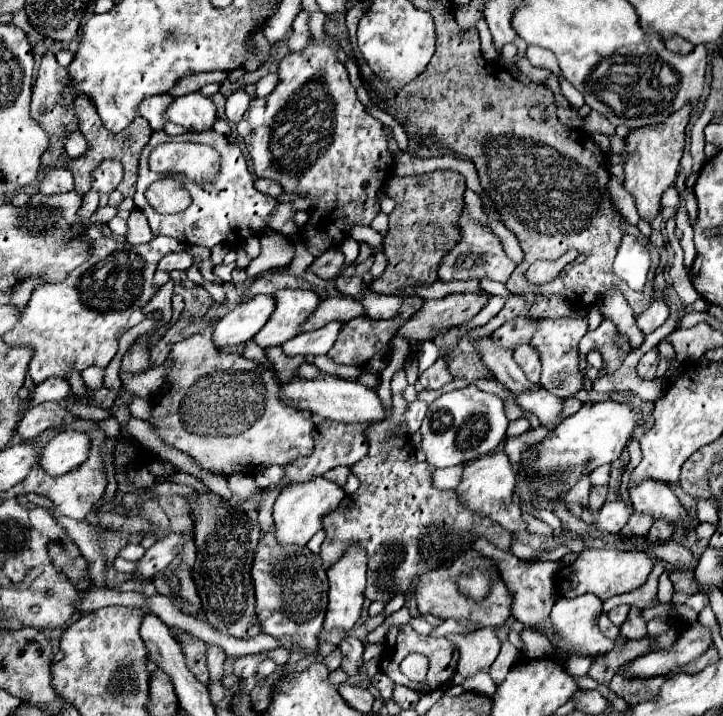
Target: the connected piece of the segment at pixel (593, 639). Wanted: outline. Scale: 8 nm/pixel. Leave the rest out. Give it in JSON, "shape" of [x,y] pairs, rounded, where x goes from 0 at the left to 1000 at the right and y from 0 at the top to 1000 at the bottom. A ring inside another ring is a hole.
{"shape":[[[805,830],[805,832],[797,832],[797,835],[772,835],[769,838],[769,844],[763,846],[763,858],[761,858],[763,877],[766,877],[769,885],[775,885],[775,891],[780,894],[780,899],[788,908],[797,908],[797,911],[811,913],[811,916],[813,913],[822,916],[822,913],[838,913],[838,911],[869,897],[869,891],[860,885],[852,894],[838,891],[824,877],[824,866],[831,859],[834,842],[835,839],[822,830]]]}

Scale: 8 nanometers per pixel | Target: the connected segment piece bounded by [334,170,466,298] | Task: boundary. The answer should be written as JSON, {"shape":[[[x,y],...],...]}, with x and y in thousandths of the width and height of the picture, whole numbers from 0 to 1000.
{"shape":[[[600,237],[581,246],[545,246],[537,257],[537,274],[548,282],[539,299],[539,324],[531,330],[531,352],[537,372],[528,385],[506,397],[495,385],[465,388],[465,402],[479,413],[501,413],[506,402],[520,411],[550,411],[564,397],[598,397],[606,391],[606,369],[611,358],[633,338],[633,302],[642,285],[642,246],[628,237]]]}

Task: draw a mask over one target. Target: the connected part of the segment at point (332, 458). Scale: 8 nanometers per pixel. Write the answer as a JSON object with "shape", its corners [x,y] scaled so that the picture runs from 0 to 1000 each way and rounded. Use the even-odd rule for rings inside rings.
{"shape":[[[451,587],[451,589],[440,592],[437,601],[434,601],[437,623],[434,623],[432,637],[412,640],[412,642],[396,648],[393,651],[396,654],[396,668],[387,676],[396,679],[401,673],[423,673],[434,665],[445,665],[456,654],[465,654],[465,651],[481,651],[484,654],[492,645],[498,645],[509,634],[503,598],[506,598],[506,592],[470,592],[470,589],[459,589],[459,587]]]}

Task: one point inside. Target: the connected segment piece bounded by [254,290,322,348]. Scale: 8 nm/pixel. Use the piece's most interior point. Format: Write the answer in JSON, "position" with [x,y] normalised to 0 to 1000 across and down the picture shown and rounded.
{"position":[405,429]}

